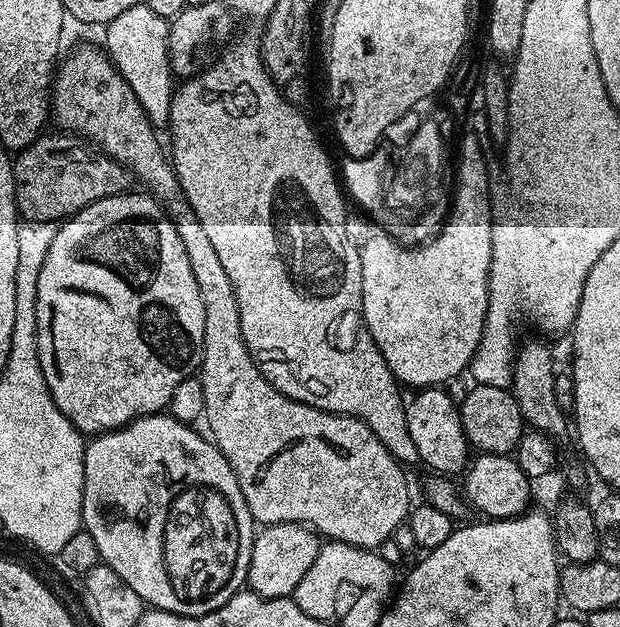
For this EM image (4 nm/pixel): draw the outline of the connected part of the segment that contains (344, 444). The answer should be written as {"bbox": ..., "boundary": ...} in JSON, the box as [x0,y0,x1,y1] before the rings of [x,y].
{"bbox":[50,45,410,550],"boundary":[[[84,45],[66,57],[54,74],[54,84],[50,90],[50,113],[54,121],[65,125],[68,128],[65,130],[87,139],[115,161],[122,162],[133,178],[141,181],[144,184],[141,186],[164,206],[164,212],[176,224],[178,235],[182,235],[182,245],[186,247],[186,255],[190,255],[198,291],[202,291],[202,307],[206,307],[204,354],[198,370],[206,394],[203,420],[208,421],[207,432],[211,440],[215,441],[222,455],[226,455],[238,479],[238,487],[242,487],[242,495],[246,495],[246,507],[250,507],[253,522],[261,526],[278,523],[306,525],[329,541],[341,541],[359,549],[379,550],[380,545],[391,538],[395,528],[406,521],[410,512],[405,466],[376,438],[370,426],[357,417],[343,417],[341,413],[327,413],[306,403],[298,403],[279,393],[264,378],[242,337],[234,283],[230,283],[202,223],[198,223],[198,215],[194,215],[190,203],[184,198],[171,160],[165,150],[164,153],[160,150],[160,141],[156,138],[157,126],[147,117],[134,91],[103,48]]]}

